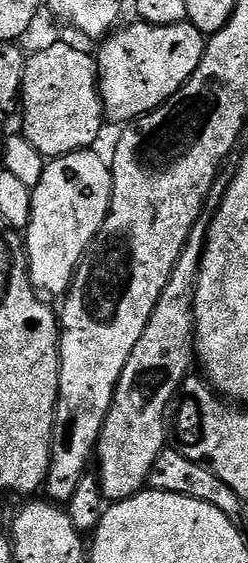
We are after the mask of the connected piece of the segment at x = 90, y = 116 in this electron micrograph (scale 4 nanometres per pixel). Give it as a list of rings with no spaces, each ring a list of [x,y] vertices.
[[[52,43],[27,56],[20,99],[24,103],[24,139],[30,141],[30,145],[38,149],[38,153],[48,161],[60,159],[75,151],[89,150],[93,146],[92,142],[99,137],[100,130],[106,126],[104,106],[100,101],[97,60],[68,43]]]

